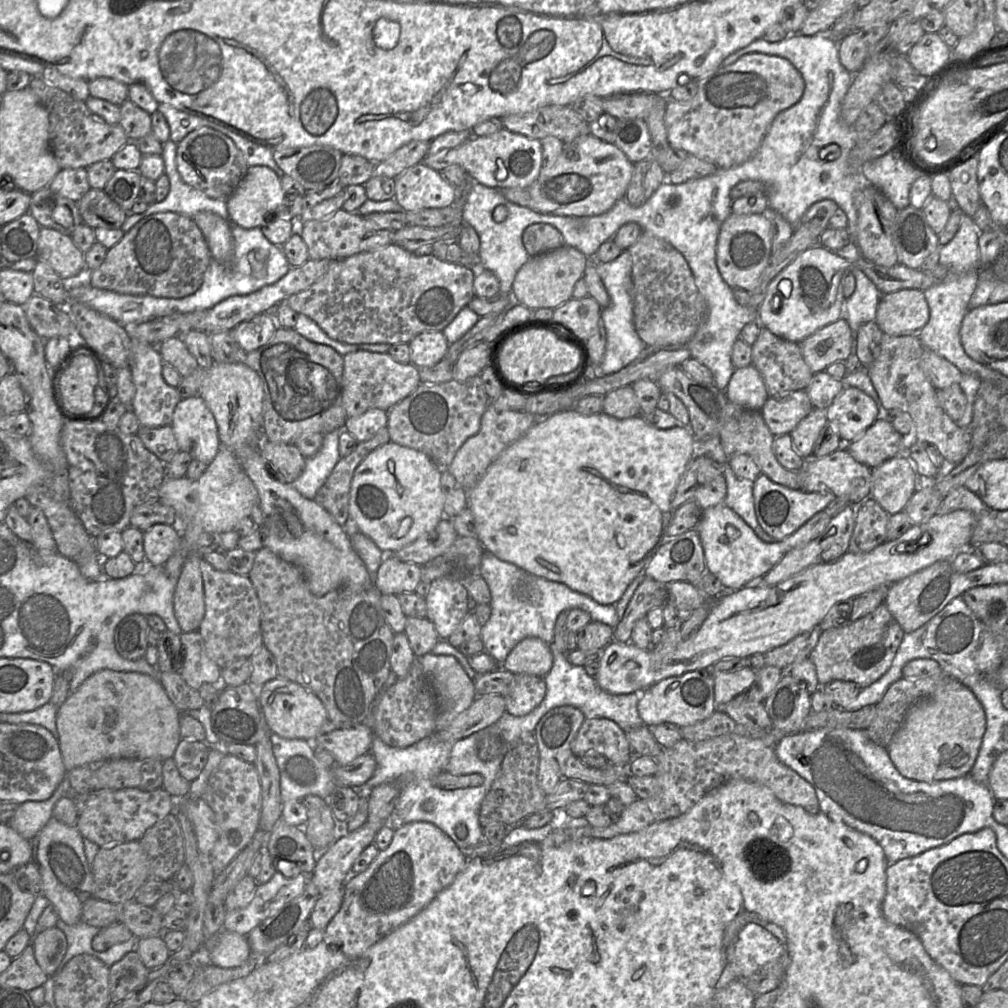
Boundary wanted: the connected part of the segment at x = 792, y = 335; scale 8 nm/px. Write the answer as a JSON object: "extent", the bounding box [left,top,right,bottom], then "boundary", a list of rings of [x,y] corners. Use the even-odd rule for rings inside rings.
{"extent":[758,244,851,343],"boundary":[[[821,244],[802,252],[784,268],[768,285],[765,298],[758,308],[758,322],[774,335],[794,343],[800,343],[820,328],[844,317],[842,277],[851,263]],[[775,296],[782,299],[779,311],[773,311]]]}

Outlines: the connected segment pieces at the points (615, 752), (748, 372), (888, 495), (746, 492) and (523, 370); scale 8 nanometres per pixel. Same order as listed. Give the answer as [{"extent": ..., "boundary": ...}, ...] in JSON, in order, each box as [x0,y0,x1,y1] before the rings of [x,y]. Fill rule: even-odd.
[{"extent":[571,718,634,767],"boundary":[[[607,718],[585,719],[571,743],[571,752],[581,758],[589,751],[603,755],[613,766],[627,767],[634,757],[626,733]]]},{"extent":[725,364,769,411],"boundary":[[[752,364],[735,369],[725,396],[728,402],[756,411],[761,411],[769,397],[761,374]]]},{"extent":[871,454,920,516],"boundary":[[[899,454],[872,469],[871,497],[891,516],[903,511],[920,484],[913,463]]]},{"extent":[723,462,776,543],"boundary":[[[729,462],[723,465],[723,475],[726,479],[727,494],[724,503],[738,514],[766,543],[776,540],[767,534],[759,525],[754,506],[753,482],[738,478],[732,471]]]},{"extent":[499,330,585,382],"boundary":[[[528,330],[511,336],[499,351],[505,375],[517,382],[561,379],[576,374],[585,358],[583,348],[560,340],[549,330]]]}]

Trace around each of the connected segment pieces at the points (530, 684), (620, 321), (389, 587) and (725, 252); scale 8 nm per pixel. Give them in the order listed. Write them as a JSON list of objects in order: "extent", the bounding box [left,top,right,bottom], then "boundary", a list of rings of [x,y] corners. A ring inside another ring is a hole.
[{"extent":[505,674,546,717],"boundary":[[[517,674],[505,695],[506,711],[517,717],[532,712],[546,695],[546,683],[543,677]]]},{"extent":[596,250,646,375],"boundary":[[[624,250],[613,261],[606,263],[596,261],[596,268],[610,298],[609,305],[601,311],[607,341],[605,354],[598,369],[600,375],[610,375],[634,362],[646,345],[639,338],[633,322],[632,255],[628,250]]]},{"extent":[374,555,422,594],"boundary":[[[395,555],[384,557],[374,577],[374,585],[382,594],[415,592],[421,581],[422,567],[404,562]]]},{"extent":[716,213,772,292],"boundary":[[[731,213],[720,228],[716,264],[723,280],[732,288],[753,292],[760,284],[771,257],[772,224],[765,214]]]}]

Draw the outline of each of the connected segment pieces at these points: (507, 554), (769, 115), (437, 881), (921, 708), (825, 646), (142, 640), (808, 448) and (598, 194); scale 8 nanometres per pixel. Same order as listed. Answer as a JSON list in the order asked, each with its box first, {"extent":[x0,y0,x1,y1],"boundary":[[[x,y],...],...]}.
[{"extent":[468,409,697,605],"boundary":[[[575,409],[541,418],[491,464],[477,485],[468,492],[468,507],[475,519],[476,537],[486,551],[502,561],[516,565],[530,575],[565,584],[571,590],[587,595],[599,604],[614,605],[664,543],[674,514],[671,507],[673,495],[696,454],[697,441],[687,426],[658,429],[649,425],[643,416],[620,420],[603,412],[585,416]]]},{"extent":[664,53,804,169],"boundary":[[[764,53],[746,54],[731,65],[720,66],[701,77],[698,91],[691,100],[668,100],[664,117],[668,143],[721,169],[741,165],[759,149],[775,117],[800,101],[804,89],[801,73],[788,59]]]},{"extent":[323,821,468,959],"boundary":[[[420,821],[398,825],[390,845],[380,851],[364,871],[350,875],[347,879],[341,907],[326,926],[323,942],[331,951],[339,949],[349,959],[360,957],[374,944],[422,911],[455,880],[468,860],[455,842],[434,824]]]},{"extent":[886,677,986,782],"boundary":[[[953,677],[928,698],[916,702],[886,747],[899,773],[925,782],[966,776],[977,758],[986,729],[986,717],[973,692]]]},{"extent":[808,602,904,688],"boundary":[[[884,602],[847,626],[823,631],[808,657],[815,665],[819,687],[834,680],[851,681],[861,688],[874,683],[890,669],[904,635]]]},{"extent":[114,613,150,660],"boundary":[[[135,613],[126,616],[114,632],[118,654],[127,660],[143,658],[149,645],[147,636],[150,629],[145,615]]]},{"extent":[790,408,828,459],"boundary":[[[813,408],[790,433],[794,449],[803,459],[812,457],[815,443],[826,424],[828,424],[826,409]]]},{"extent":[527,133,633,216],"boundary":[[[589,133],[572,143],[564,144],[563,151],[554,165],[549,168],[541,168],[538,178],[527,188],[530,194],[528,208],[539,213],[558,216],[603,214],[625,195],[632,177],[633,165],[615,144],[605,142]]]}]

